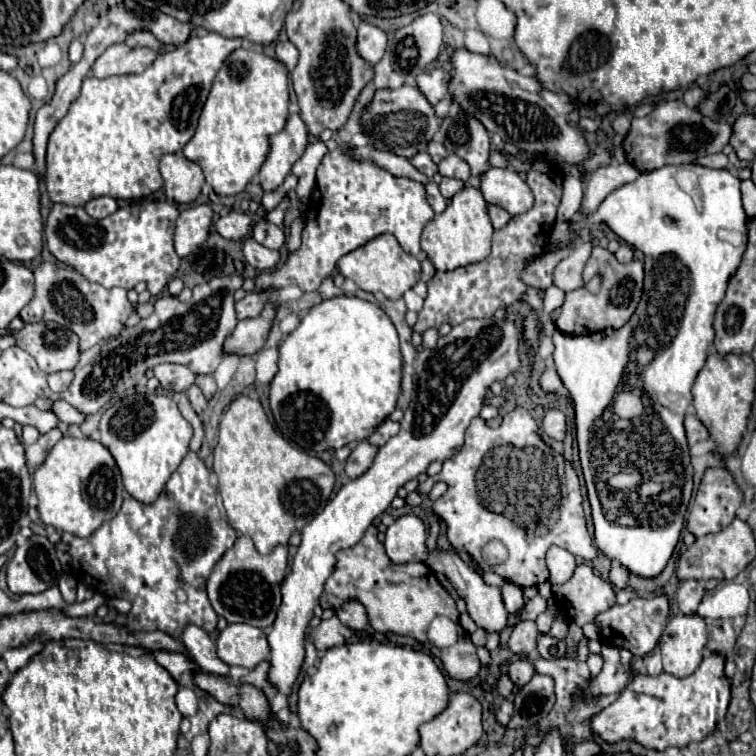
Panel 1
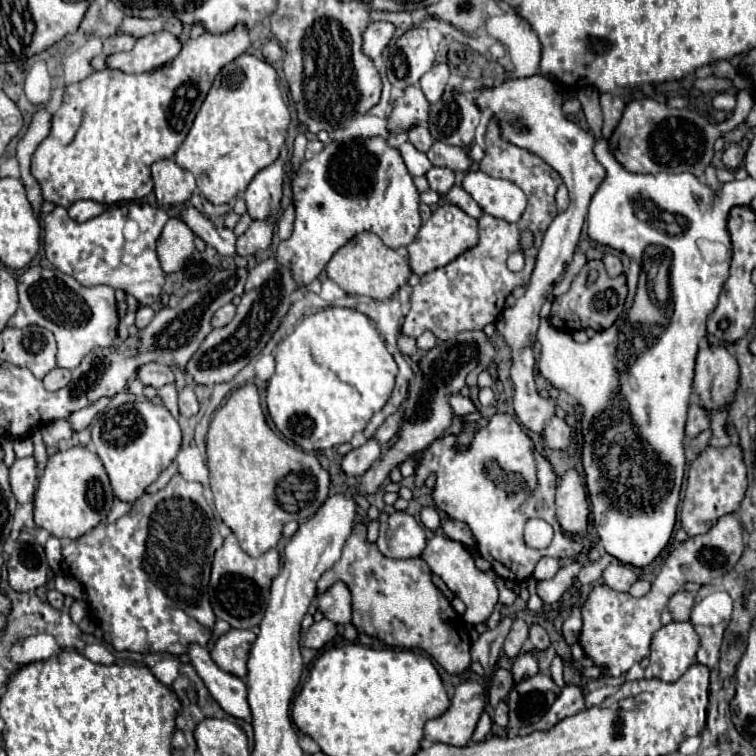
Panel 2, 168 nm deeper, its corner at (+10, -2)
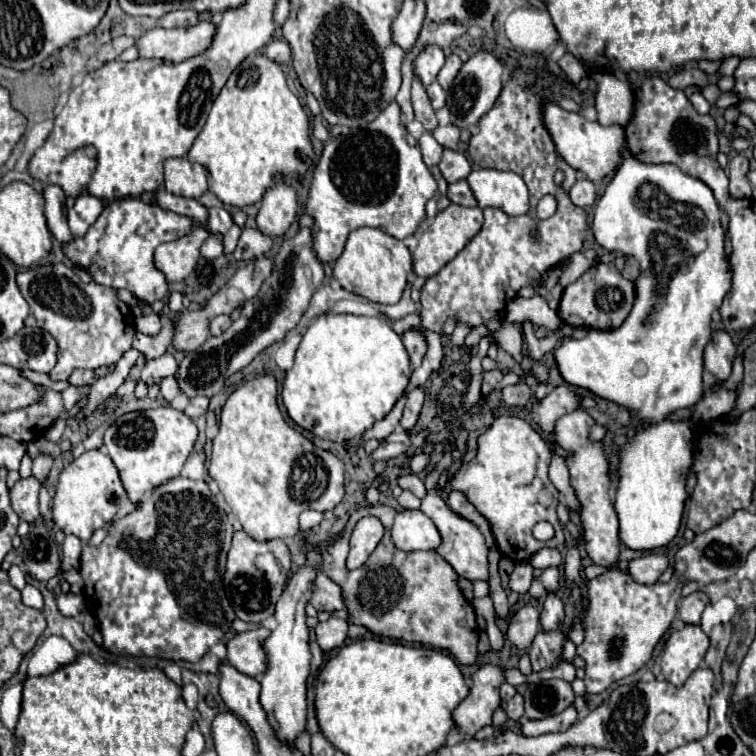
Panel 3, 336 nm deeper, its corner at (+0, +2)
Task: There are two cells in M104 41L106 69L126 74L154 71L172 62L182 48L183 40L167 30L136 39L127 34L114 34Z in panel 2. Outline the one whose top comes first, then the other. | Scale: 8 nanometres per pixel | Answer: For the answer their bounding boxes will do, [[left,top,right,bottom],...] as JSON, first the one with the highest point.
[[106,30,183,74],[104,34,137,54]]

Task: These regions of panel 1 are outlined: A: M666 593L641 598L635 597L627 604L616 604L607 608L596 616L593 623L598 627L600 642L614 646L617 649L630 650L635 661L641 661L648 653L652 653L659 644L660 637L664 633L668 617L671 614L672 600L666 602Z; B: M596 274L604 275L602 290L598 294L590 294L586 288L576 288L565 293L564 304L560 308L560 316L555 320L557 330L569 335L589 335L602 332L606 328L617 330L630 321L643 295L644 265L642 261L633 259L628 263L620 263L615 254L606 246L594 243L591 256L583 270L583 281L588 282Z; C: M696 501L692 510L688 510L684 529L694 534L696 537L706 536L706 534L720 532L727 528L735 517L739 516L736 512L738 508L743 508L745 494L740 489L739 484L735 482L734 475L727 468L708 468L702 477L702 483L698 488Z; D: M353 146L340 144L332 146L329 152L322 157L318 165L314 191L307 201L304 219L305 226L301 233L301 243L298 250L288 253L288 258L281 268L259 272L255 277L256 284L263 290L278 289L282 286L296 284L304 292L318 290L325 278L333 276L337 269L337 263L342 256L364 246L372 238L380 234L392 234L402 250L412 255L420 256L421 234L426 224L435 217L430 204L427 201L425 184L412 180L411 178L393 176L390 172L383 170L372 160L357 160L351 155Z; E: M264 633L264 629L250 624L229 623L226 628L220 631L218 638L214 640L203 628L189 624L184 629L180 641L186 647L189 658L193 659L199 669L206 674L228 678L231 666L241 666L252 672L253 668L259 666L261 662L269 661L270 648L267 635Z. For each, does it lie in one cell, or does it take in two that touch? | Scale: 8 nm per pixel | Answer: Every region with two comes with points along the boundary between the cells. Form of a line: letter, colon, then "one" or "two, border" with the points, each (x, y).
A: one
B: one
C: one
D: one
E: two, border (215, 640), (216, 654), (230, 666)

